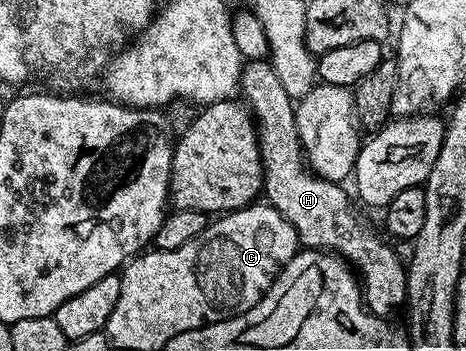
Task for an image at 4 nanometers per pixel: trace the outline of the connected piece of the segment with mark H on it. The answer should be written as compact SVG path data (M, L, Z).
M267 59L247 61L242 71L240 71L238 92L248 111L251 112L252 118L256 122L256 133L260 136L260 157L264 167L262 192L266 197L267 203L271 204L274 210L278 210L278 214L282 214L282 218L286 218L286 222L290 222L290 226L298 234L301 245L305 249L323 250L339 254L343 259L347 260L358 277L358 283L362 289L364 307L374 316L392 318L388 316L394 315L399 308L401 311L408 299L408 274L405 261L402 256L400 260L399 254L387 244L389 241L379 231L376 233L352 209L353 197L350 192L350 197L348 197L348 192L344 189L345 185L343 183L315 175L312 169L309 168L304 155L304 147L298 138L296 104L290 98L290 94L286 94L285 88L282 87L282 81L279 80L276 71L272 69L271 63Z

